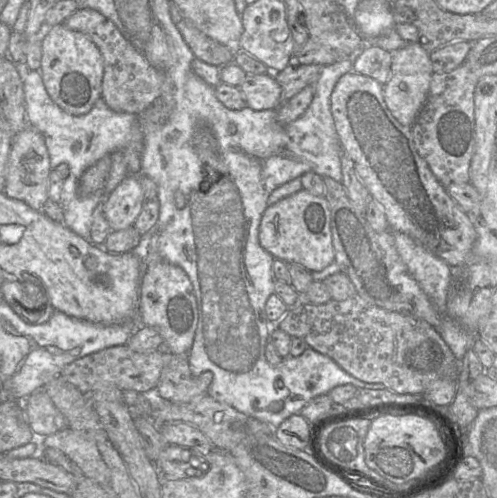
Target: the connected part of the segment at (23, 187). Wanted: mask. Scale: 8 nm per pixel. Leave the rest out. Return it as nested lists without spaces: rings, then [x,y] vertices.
[[[29,125],[14,137],[6,168],[4,193],[9,198],[21,200],[32,209],[41,211],[49,198],[49,174],[51,170],[44,137],[38,130]]]

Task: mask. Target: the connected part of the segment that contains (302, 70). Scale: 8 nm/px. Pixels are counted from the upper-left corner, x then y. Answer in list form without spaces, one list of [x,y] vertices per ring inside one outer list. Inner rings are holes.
[[[295,61],[277,73],[276,81],[281,87],[282,103],[290,100],[307,86],[314,86],[322,68],[319,64],[298,64]]]

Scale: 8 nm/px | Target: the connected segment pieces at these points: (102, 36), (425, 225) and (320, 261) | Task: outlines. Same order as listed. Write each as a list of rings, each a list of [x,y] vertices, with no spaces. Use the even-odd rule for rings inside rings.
[[[80,7],[64,25],[87,35],[98,47],[104,64],[101,98],[111,110],[139,115],[158,101],[164,82],[162,72],[132,46],[110,19],[96,10]]]
[[[348,72],[336,83],[330,102],[343,151],[352,160],[360,181],[382,208],[389,230],[410,236],[451,268],[463,264],[475,240],[472,220],[449,197],[427,162],[418,154],[413,142],[412,127],[403,126],[391,114],[384,101],[383,85],[369,76]]]
[[[300,190],[268,206],[259,225],[259,244],[275,259],[296,263],[310,272],[322,271],[334,262],[330,209],[325,196]]]

